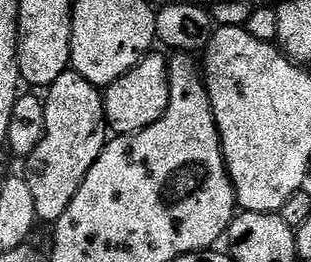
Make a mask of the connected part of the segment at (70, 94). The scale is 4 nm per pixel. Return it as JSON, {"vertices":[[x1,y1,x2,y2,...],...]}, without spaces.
{"vertices":[[67,69,55,84,47,87,43,98,46,128,38,146,27,157,29,167,23,171,25,183,31,188,35,212,42,223,56,224,71,208,75,192,83,184,91,164,99,160,107,141,105,100,102,91,93,86,75,69]]}

